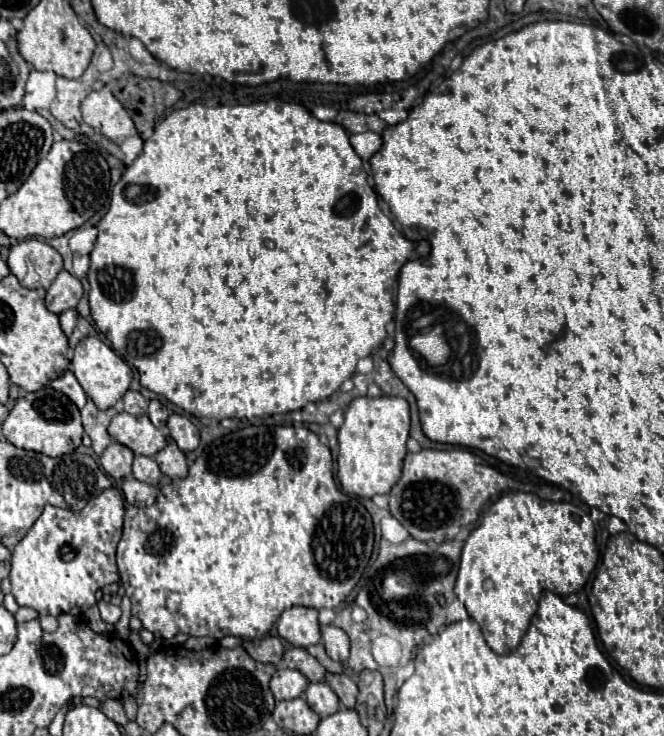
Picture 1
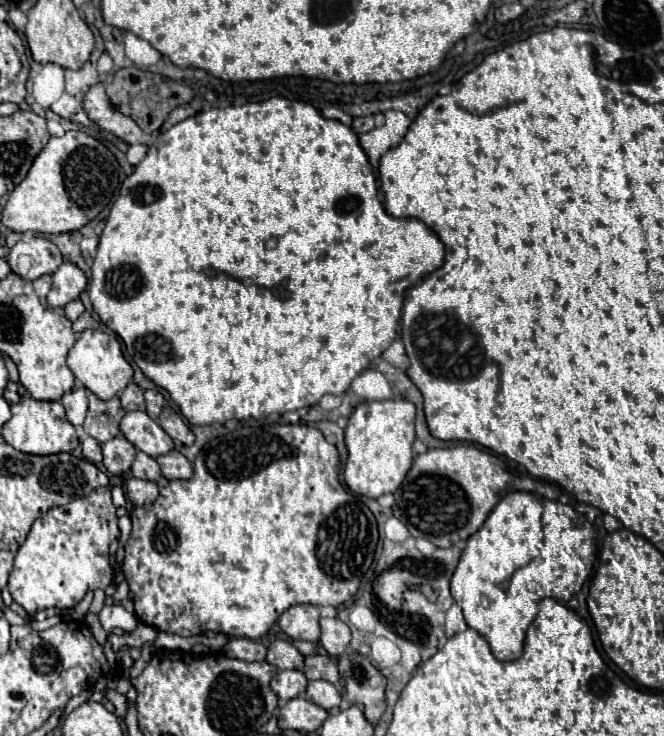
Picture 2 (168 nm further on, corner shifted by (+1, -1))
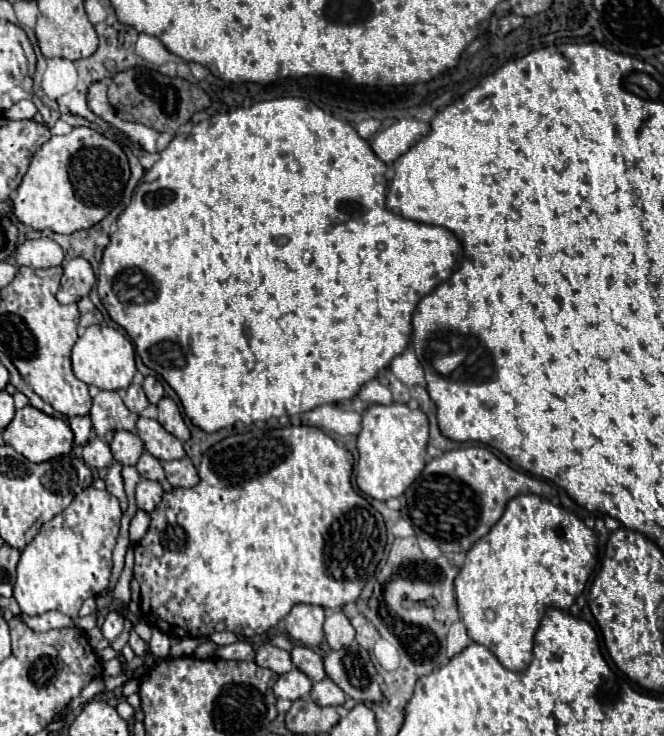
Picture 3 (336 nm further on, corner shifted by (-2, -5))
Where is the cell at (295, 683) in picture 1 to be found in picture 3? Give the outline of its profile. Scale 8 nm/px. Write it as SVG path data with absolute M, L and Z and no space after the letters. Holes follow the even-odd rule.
M294 669L294 671L278 677L278 681L274 685L274 695L296 701L296 699L306 697L310 693L310 689L312 689L312 681L302 671Z

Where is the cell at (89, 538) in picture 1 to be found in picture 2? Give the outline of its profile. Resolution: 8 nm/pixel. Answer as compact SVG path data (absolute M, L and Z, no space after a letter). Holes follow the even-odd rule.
M99 487L87 497L75 499L63 507L49 509L43 517L39 517L39 521L33 523L25 543L19 547L15 555L15 565L9 575L9 591L13 595L13 601L19 603L27 613L53 607L67 609L75 607L85 597L87 591L105 589L113 579L109 563L109 545L119 537L121 531L117 527L115 505L111 501L111 487Z

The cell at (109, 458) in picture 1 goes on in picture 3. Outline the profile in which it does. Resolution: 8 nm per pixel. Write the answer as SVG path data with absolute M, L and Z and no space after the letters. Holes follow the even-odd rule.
M116 431L114 439L110 443L110 449L112 449L112 455L114 455L114 459L118 463L122 463L122 465L136 465L138 457L144 451L144 443L132 431Z

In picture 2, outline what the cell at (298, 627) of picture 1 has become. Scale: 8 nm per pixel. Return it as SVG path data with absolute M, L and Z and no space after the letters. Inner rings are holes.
M293 605L279 617L279 627L291 639L319 641L319 607Z

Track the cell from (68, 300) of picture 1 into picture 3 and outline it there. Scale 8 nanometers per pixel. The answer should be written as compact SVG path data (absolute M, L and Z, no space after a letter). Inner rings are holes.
M68 259L64 263L64 275L56 299L60 303L78 303L86 297L96 283L96 275L86 259Z

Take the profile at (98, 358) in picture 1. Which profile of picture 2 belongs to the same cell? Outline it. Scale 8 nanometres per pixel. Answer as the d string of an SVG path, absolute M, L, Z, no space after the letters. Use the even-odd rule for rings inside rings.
M87 329L81 333L81 337L75 341L75 345L69 351L69 359L67 359L69 369L73 371L73 375L91 391L95 393L99 399L109 401L113 399L117 393L121 393L133 379L133 369L127 363L127 359L121 353L121 343L115 335L99 331L99 329Z

